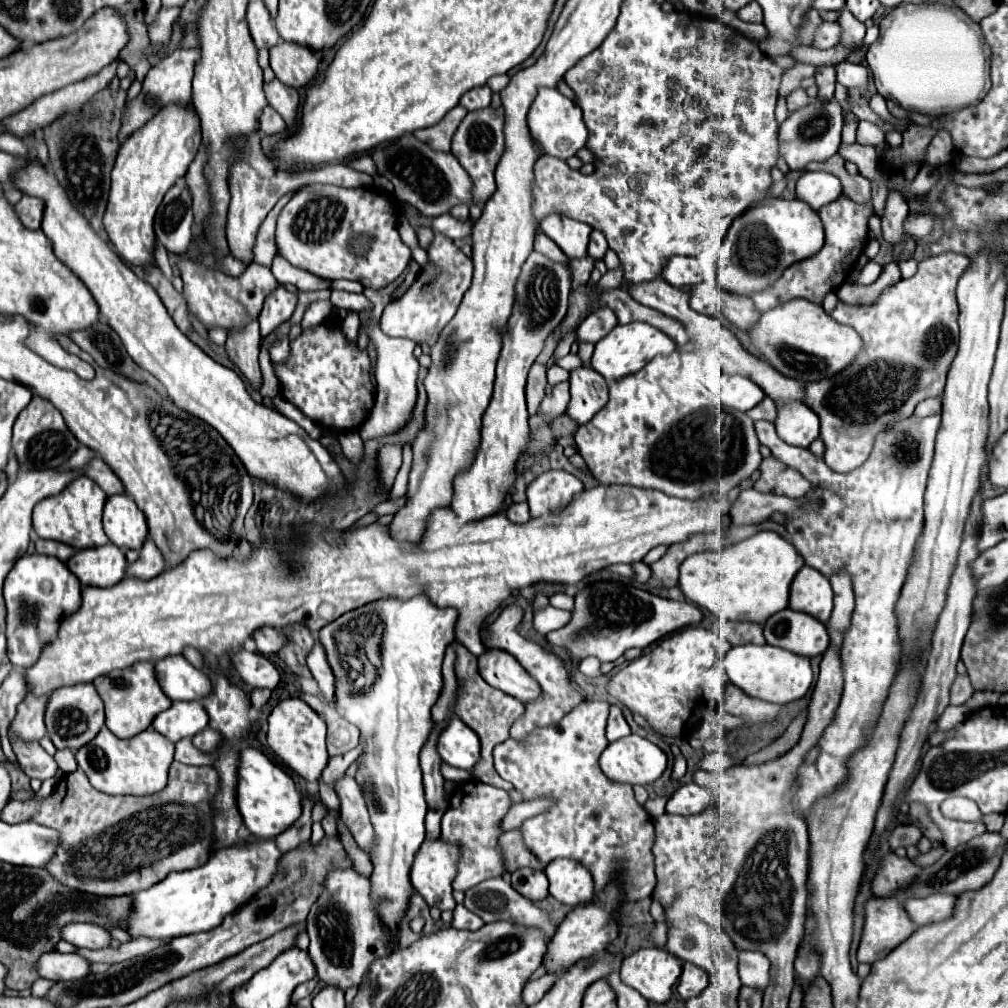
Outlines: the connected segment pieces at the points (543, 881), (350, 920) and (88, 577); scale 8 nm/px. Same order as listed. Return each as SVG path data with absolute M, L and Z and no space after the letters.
M529 867L519 869L511 875L511 887L515 887L515 891L523 893L533 903L537 903L549 895L549 889L547 889L549 881L547 881L545 873L529 869Z
M353 867L333 869L325 879L321 897L313 903L307 915L307 933L311 937L309 953L317 975L323 983L335 985L343 991L349 987L361 987L371 963L383 955L387 957L393 949L391 935L375 913L375 901L369 893L369 879L357 875Z
M107 543L103 547L77 551L67 561L67 567L79 579L81 585L111 587L125 577L127 559L119 547Z

